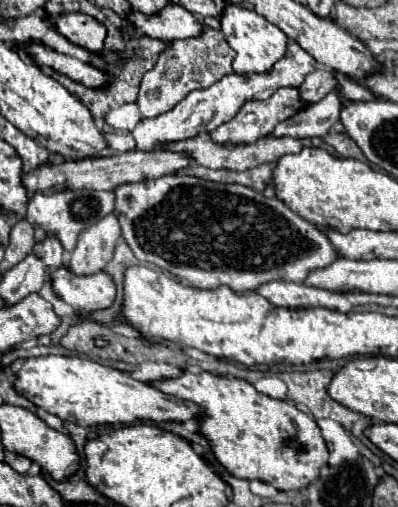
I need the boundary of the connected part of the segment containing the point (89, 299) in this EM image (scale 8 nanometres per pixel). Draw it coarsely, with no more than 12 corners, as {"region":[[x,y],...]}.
{"region":[[105,271],[49,273],[53,293],[79,311],[113,305],[117,289]]}

